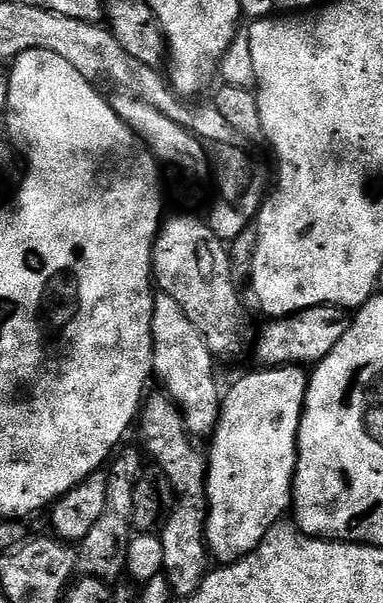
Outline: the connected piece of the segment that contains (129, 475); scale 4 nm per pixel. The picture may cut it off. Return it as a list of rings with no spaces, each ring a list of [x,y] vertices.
[[[127,450],[123,455],[121,454],[110,463],[112,466],[111,470],[109,469],[109,492],[105,512],[101,512],[101,520],[93,524],[89,536],[85,536],[77,546],[78,569],[88,578],[119,580],[124,577],[127,568],[127,553],[133,537],[131,521],[135,511],[135,486],[145,467],[143,467],[143,458],[137,451]]]

